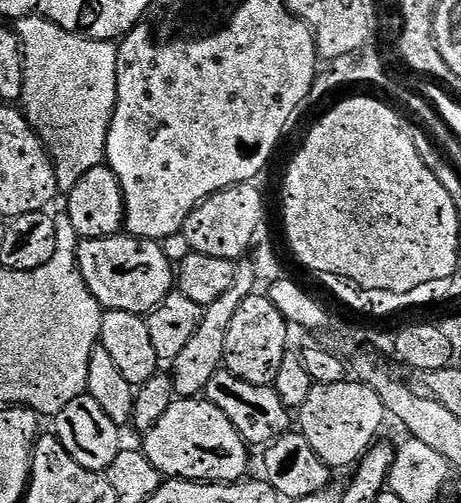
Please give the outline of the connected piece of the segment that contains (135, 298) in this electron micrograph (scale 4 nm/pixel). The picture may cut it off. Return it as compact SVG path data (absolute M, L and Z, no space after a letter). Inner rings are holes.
M127 233L115 234L112 238L86 238L76 247L76 263L80 265L82 276L90 292L104 310L134 312L146 316L174 289L174 263L164 254L164 247L151 238L134 238Z

